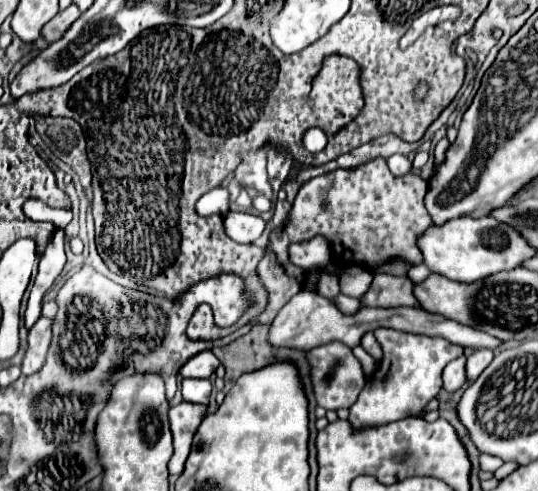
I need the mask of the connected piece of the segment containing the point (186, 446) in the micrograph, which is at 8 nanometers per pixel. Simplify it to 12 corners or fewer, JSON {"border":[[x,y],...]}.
{"border":[[179,403],[169,421],[175,453],[169,473],[181,475],[207,405]]}

